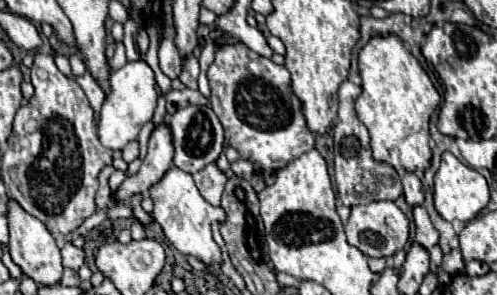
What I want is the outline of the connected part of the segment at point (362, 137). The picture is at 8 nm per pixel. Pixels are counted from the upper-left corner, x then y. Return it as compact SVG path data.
M349 80L339 86L339 114L335 120L335 182L337 194L343 206L353 208L359 204L369 204L371 200L397 200L403 194L401 178L393 166L387 162L377 162L371 156L369 134L365 124L359 122L355 114L355 100L361 94L361 88Z

